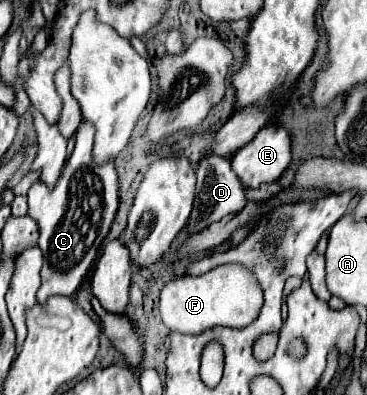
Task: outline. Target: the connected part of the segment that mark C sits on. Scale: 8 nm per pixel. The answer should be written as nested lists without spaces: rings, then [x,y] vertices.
[[[81,121],[75,133],[74,151],[64,163],[56,187],[50,189],[46,183],[38,181],[28,191],[28,215],[40,225],[38,247],[44,255],[44,267],[40,273],[42,287],[38,291],[40,305],[44,305],[54,295],[74,297],[74,293],[84,285],[98,249],[116,217],[118,173],[112,159],[104,165],[94,163],[94,137],[94,127]]]

